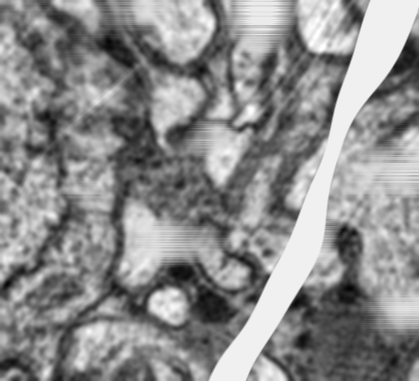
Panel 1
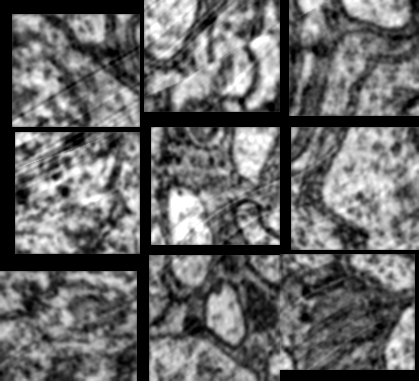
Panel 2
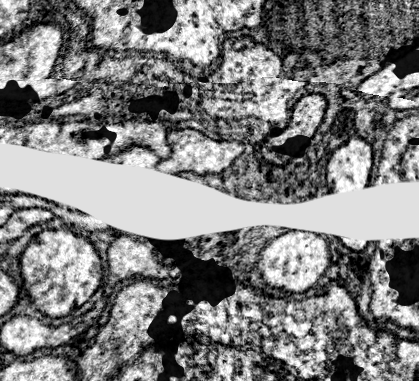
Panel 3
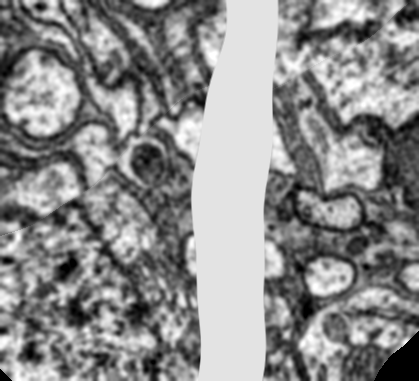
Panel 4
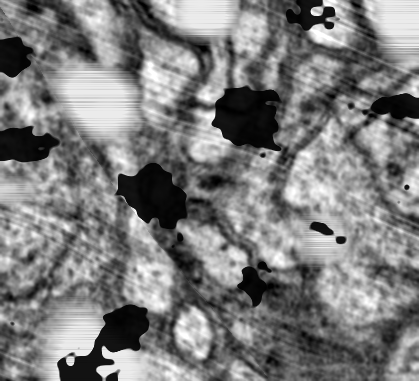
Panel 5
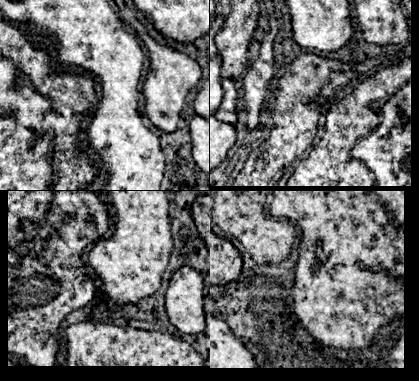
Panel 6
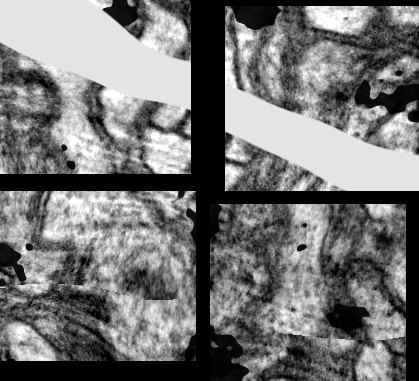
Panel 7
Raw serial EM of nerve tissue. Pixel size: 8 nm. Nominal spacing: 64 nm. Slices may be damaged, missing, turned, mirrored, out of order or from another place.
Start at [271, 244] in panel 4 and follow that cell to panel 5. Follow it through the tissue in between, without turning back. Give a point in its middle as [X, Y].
[145, 285]

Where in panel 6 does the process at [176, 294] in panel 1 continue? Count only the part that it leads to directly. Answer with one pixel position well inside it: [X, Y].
[185, 298]

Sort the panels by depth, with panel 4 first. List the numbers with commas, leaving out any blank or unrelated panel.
4, 3, 2, 1, 5, 7, 6

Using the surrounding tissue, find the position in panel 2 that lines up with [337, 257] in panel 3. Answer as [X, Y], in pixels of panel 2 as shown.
[197, 291]

